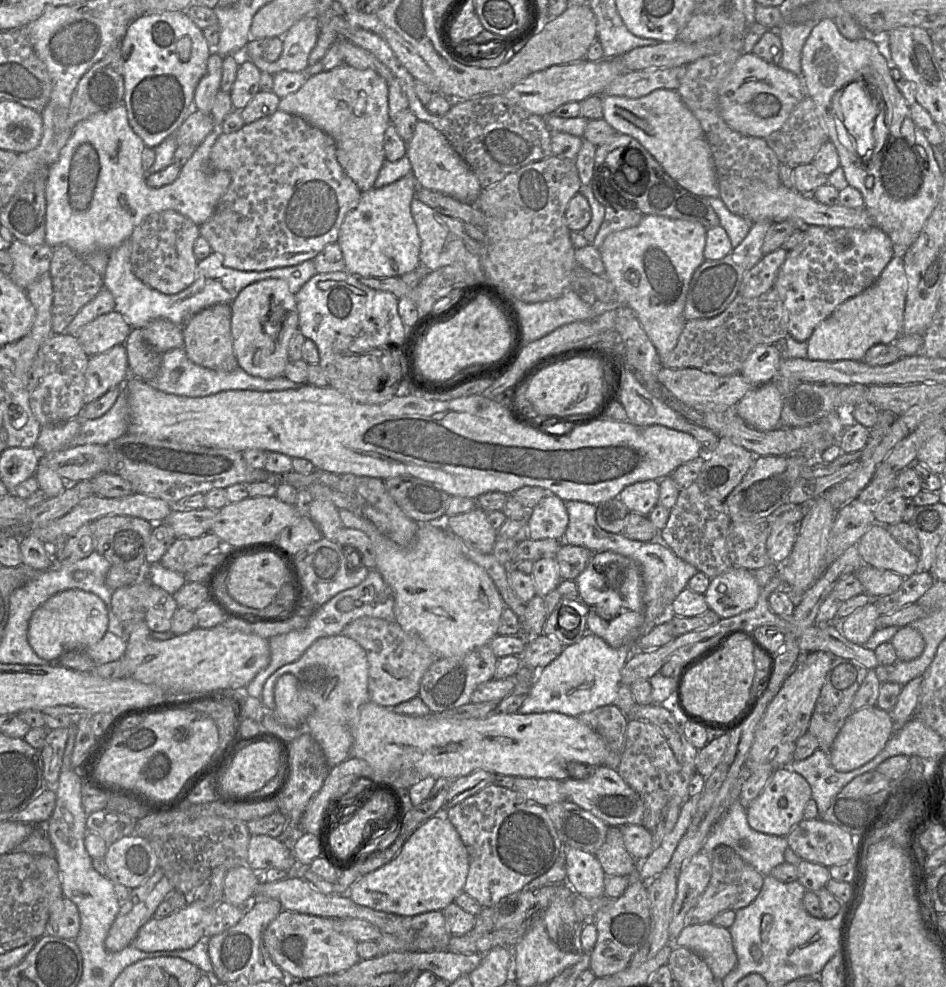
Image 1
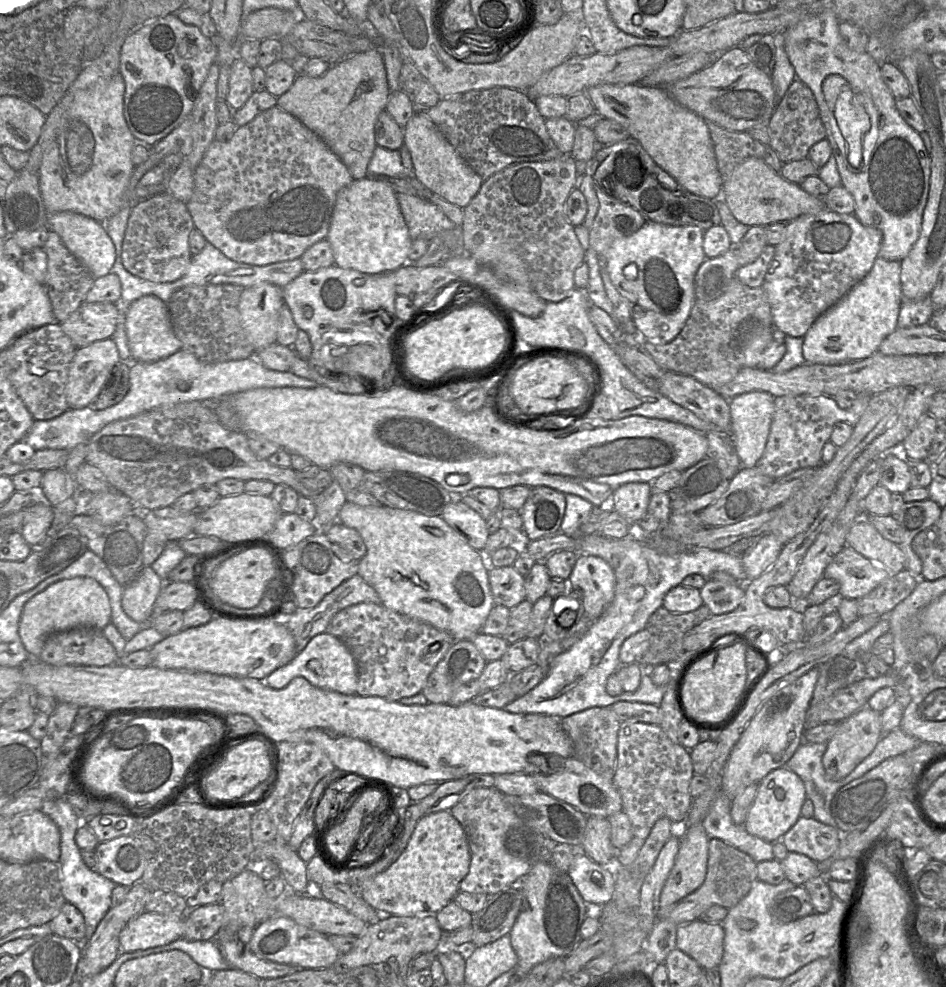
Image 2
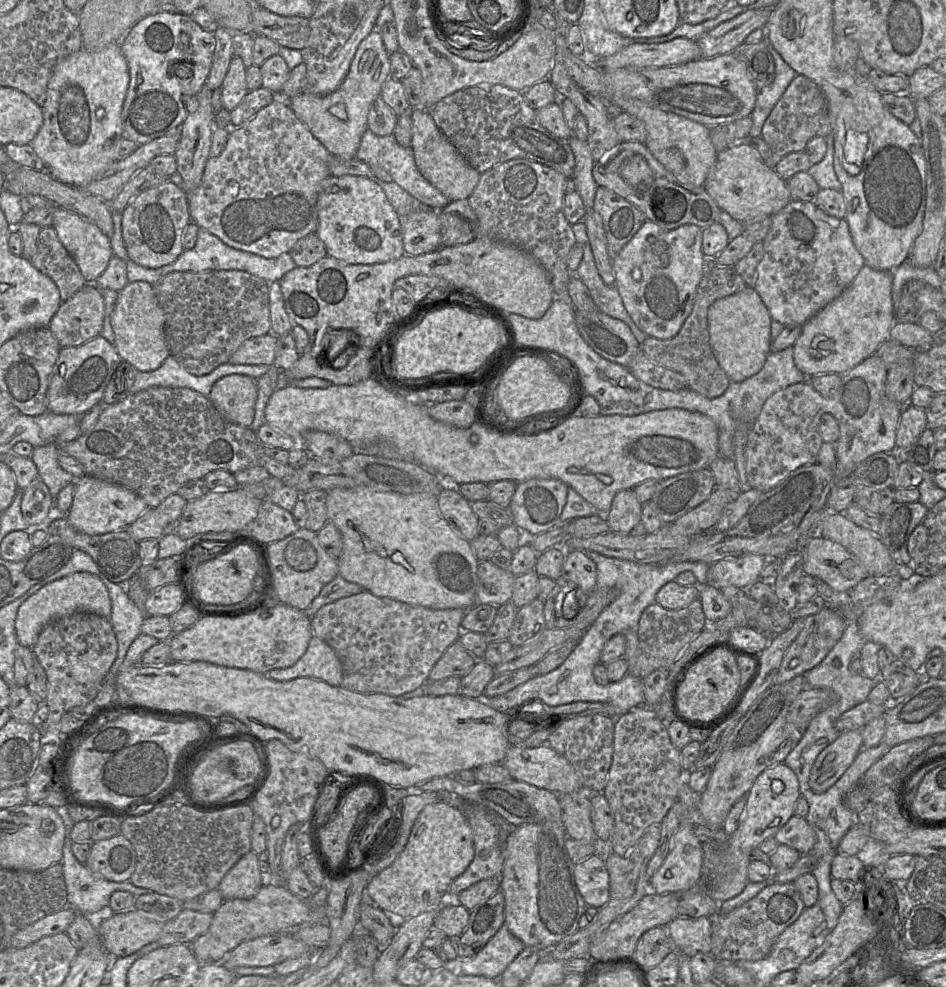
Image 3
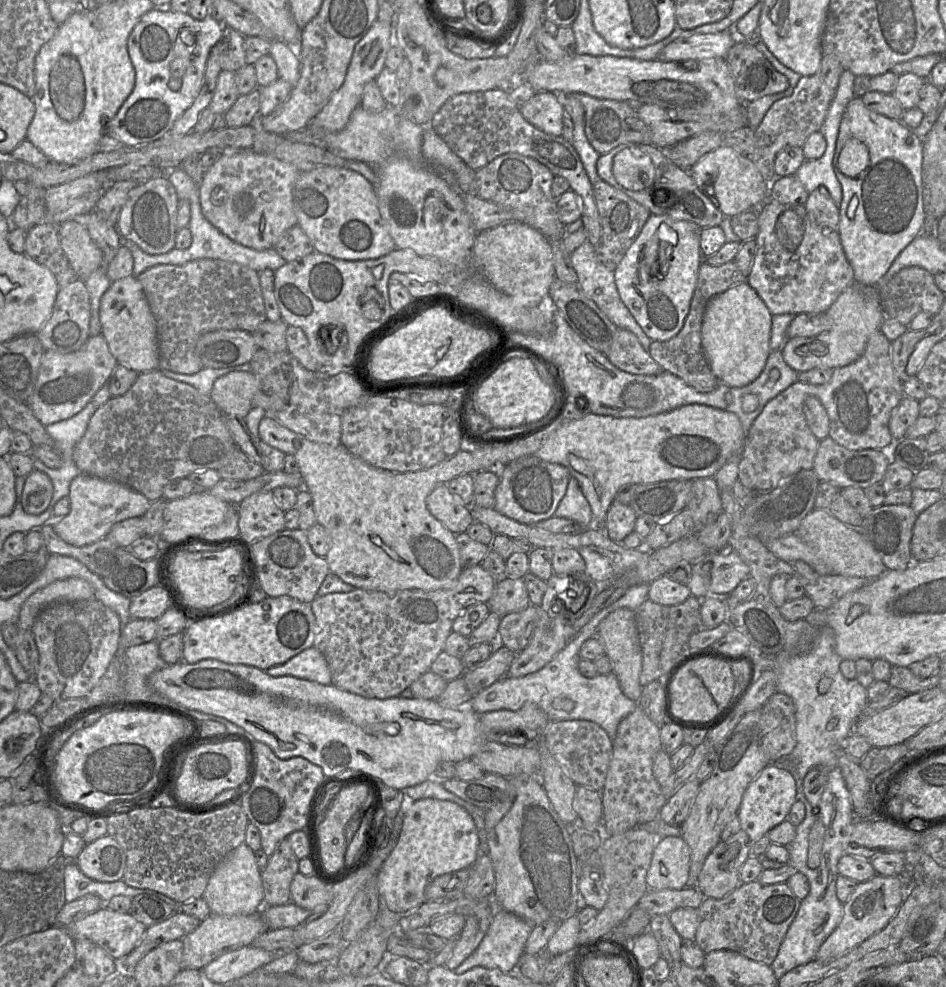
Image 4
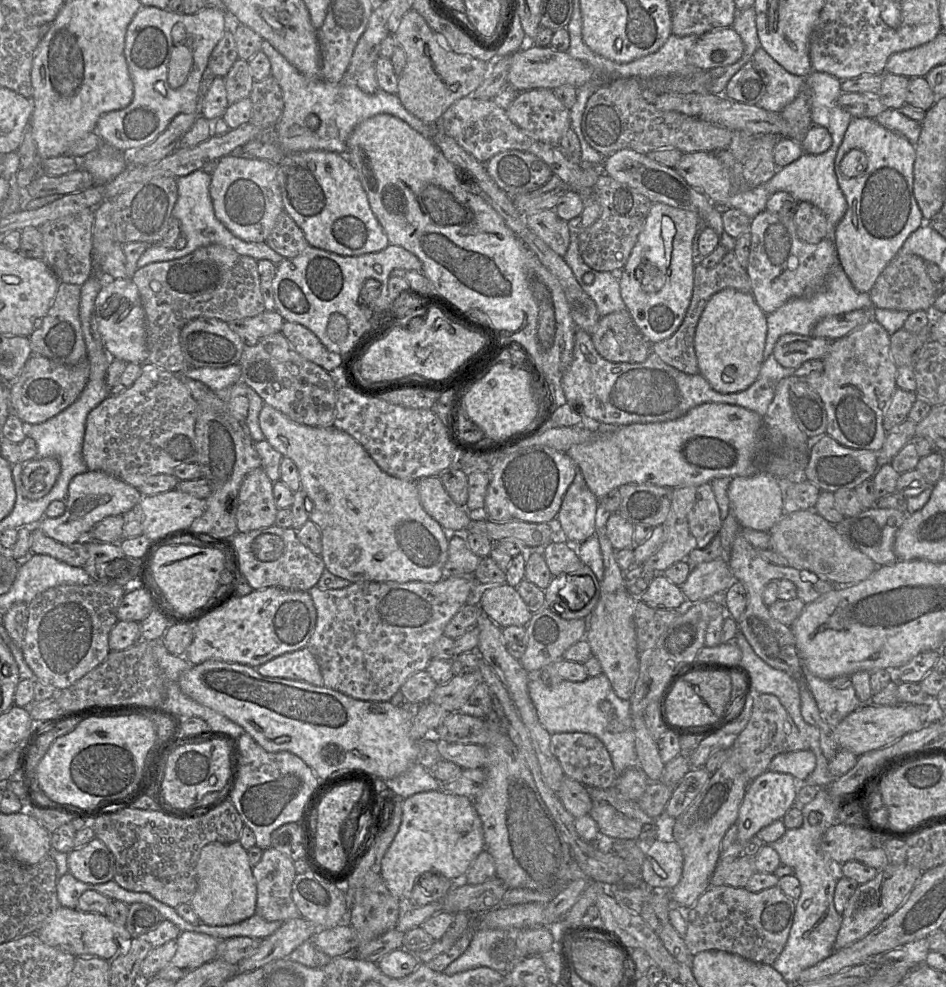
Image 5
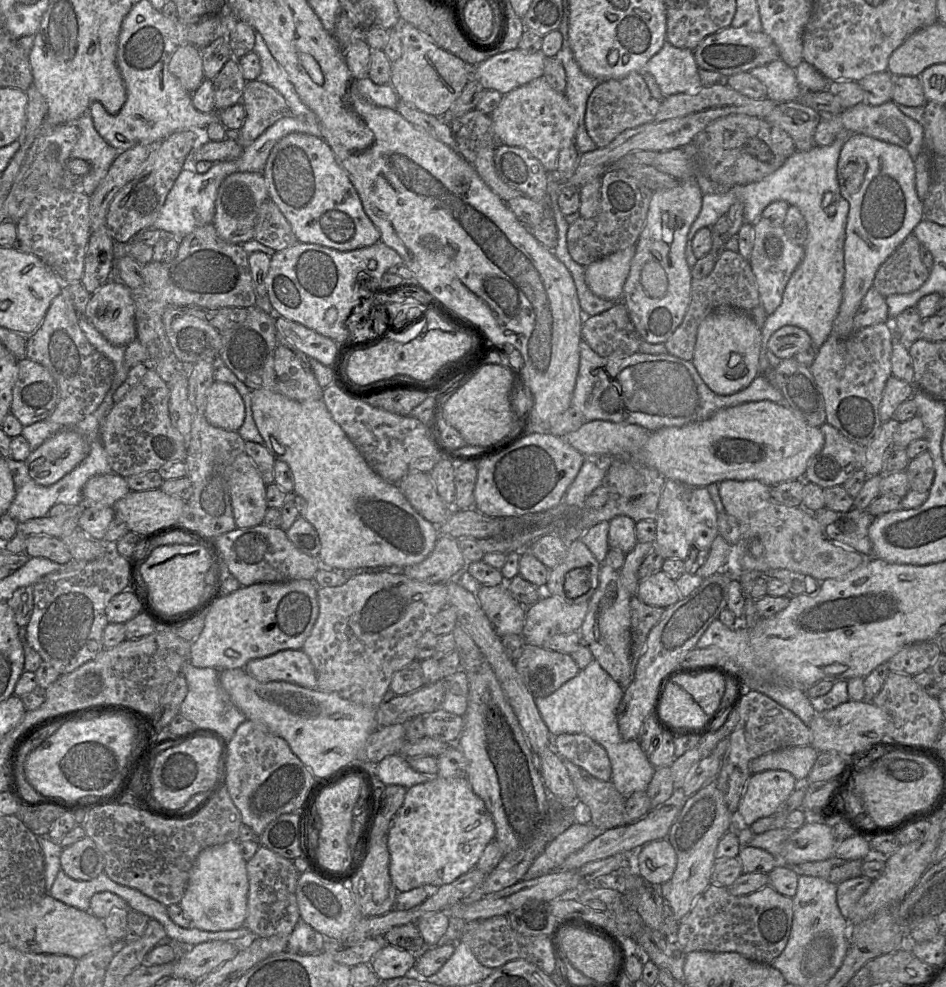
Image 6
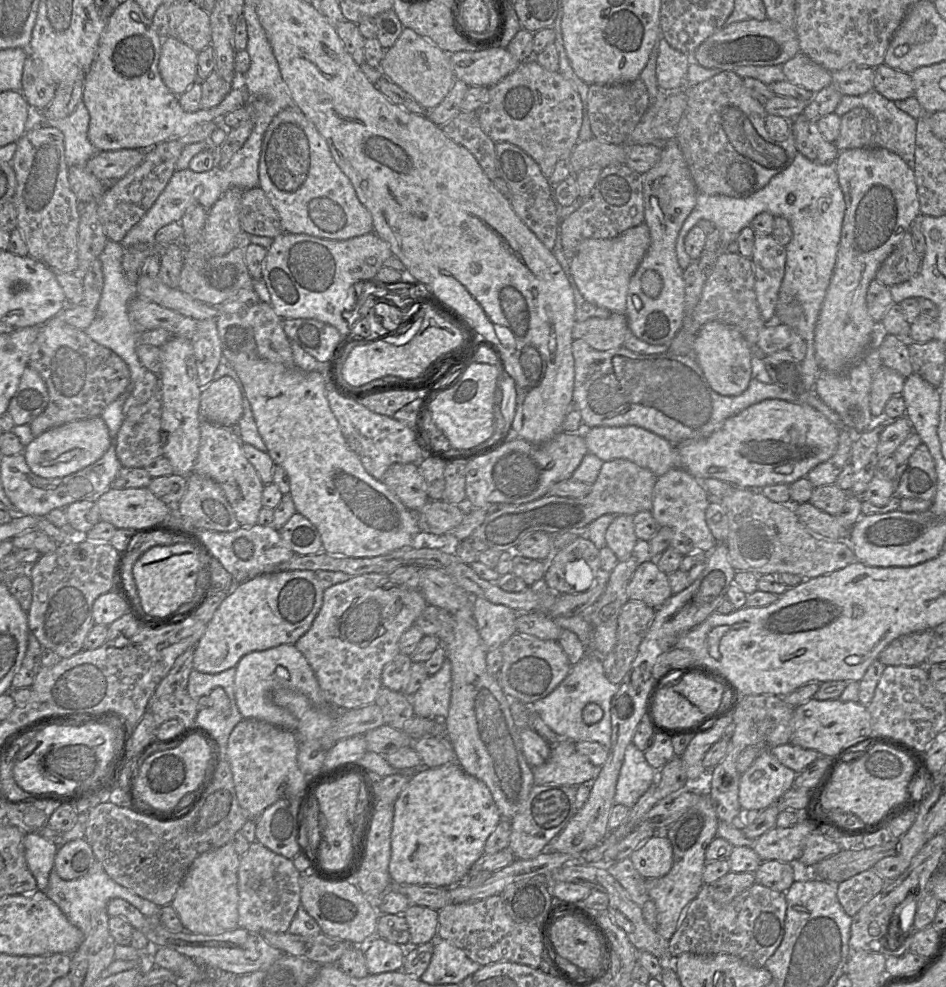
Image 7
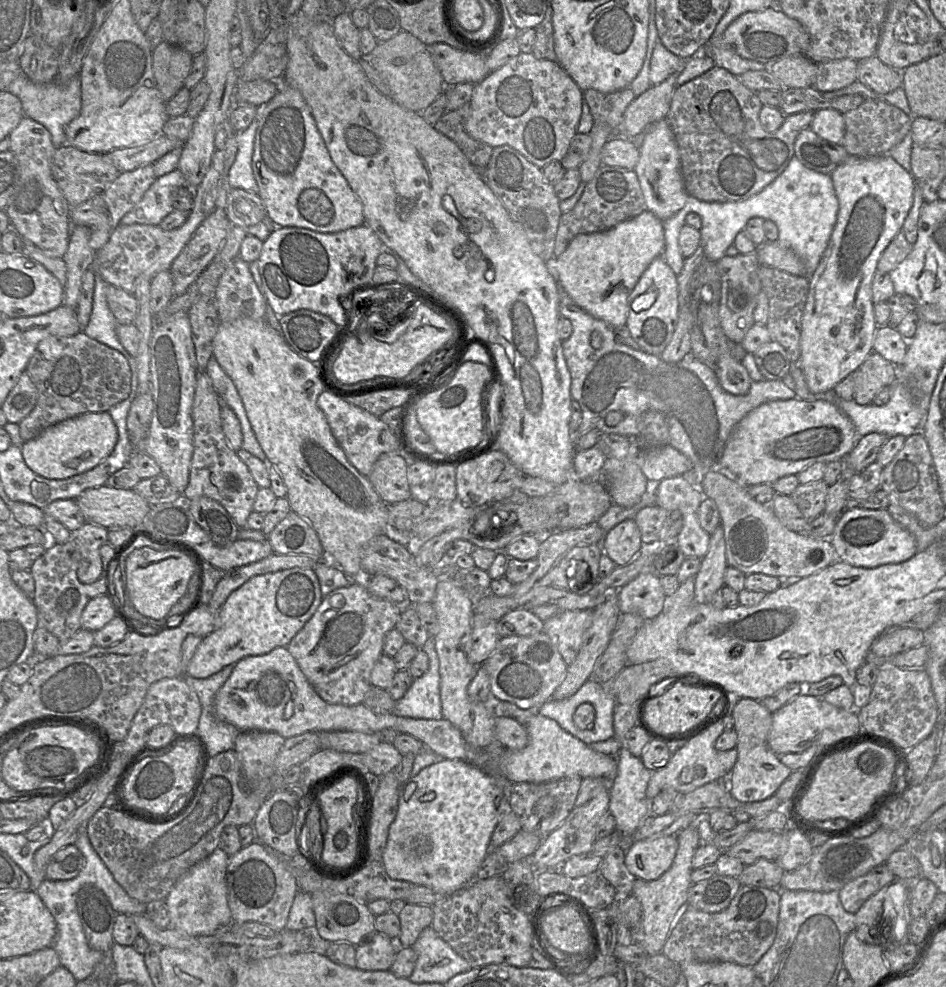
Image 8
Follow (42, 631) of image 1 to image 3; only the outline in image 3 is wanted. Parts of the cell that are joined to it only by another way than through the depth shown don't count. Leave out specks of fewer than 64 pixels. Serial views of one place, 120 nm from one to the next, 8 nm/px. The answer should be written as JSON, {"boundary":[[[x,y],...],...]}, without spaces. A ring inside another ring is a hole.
{"boundary":[[[76,572],[42,587],[24,601],[18,609],[15,628],[20,645],[32,648],[43,628],[53,620],[77,612],[93,613],[110,620],[111,599],[105,584],[88,572]]]}

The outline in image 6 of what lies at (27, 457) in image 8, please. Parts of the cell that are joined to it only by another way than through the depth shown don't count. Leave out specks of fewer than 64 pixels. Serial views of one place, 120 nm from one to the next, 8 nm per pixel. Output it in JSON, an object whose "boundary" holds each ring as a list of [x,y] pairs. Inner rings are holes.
{"boundary":[[[64,428],[32,450],[24,463],[35,483],[50,486],[76,468],[88,453],[86,438],[74,428]]]}

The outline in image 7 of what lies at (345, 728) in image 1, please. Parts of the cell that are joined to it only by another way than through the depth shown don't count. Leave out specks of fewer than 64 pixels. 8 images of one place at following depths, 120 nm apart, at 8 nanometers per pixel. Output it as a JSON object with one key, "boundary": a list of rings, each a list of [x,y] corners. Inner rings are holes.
{"boundary":[[[279,645],[243,656],[236,665],[234,689],[237,707],[244,719],[265,721],[290,731],[296,730],[298,721],[288,710],[275,705],[271,701],[271,693],[275,690],[297,691],[304,694],[316,707],[334,709],[324,700],[312,668],[295,645]]]}

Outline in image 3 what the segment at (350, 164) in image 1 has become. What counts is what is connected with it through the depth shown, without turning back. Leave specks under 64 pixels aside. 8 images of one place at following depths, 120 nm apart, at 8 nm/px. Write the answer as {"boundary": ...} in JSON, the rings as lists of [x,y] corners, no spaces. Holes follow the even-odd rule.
{"boundary":[[[374,29],[358,46],[347,75],[337,90],[327,95],[301,92],[285,100],[296,117],[332,156],[345,160],[356,159],[361,138],[368,128],[370,106],[380,96],[382,85],[389,77],[389,53],[381,33]]]}

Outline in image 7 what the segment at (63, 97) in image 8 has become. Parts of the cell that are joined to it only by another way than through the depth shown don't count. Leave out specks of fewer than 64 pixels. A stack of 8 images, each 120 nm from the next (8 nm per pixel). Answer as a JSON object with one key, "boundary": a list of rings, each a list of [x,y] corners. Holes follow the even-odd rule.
{"boundary":[[[81,100],[69,116],[45,121],[43,112],[28,107],[30,127],[51,126],[59,129],[64,135],[65,161],[68,167],[85,165],[98,153],[88,138],[90,116]]]}

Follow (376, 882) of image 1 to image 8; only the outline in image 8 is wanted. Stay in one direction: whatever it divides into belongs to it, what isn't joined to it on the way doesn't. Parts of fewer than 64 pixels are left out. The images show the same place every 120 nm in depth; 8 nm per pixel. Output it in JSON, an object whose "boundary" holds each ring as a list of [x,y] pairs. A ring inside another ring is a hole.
{"boundary":[[[439,758],[418,774],[400,783],[398,809],[390,824],[381,863],[387,875],[430,888],[448,896],[467,887],[491,850],[491,836],[502,815],[509,810],[512,782],[503,775],[489,775],[461,759]]]}

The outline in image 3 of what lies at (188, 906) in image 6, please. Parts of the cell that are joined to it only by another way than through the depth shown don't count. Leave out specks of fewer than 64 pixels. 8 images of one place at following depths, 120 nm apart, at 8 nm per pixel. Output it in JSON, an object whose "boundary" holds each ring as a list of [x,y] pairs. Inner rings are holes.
{"boundary":[[[254,851],[246,853],[222,878],[218,890],[225,900],[250,899],[263,886],[263,874]]]}

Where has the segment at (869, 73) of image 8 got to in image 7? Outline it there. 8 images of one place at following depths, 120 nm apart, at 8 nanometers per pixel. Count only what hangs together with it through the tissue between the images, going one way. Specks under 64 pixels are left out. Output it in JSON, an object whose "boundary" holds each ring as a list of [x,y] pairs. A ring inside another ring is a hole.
{"boundary":[[[884,63],[874,69],[874,90],[885,98],[896,101],[914,96],[911,74],[888,67]]]}

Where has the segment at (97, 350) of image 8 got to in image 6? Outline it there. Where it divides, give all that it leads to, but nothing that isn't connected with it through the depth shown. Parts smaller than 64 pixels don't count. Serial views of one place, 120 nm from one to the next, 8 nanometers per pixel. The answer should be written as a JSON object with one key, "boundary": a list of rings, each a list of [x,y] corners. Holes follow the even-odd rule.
{"boundary":[[[64,290],[51,302],[41,324],[26,337],[25,357],[45,367],[54,379],[58,401],[48,419],[63,428],[72,428],[93,413],[104,400],[114,378],[114,365],[87,340],[78,325],[73,303]]]}

